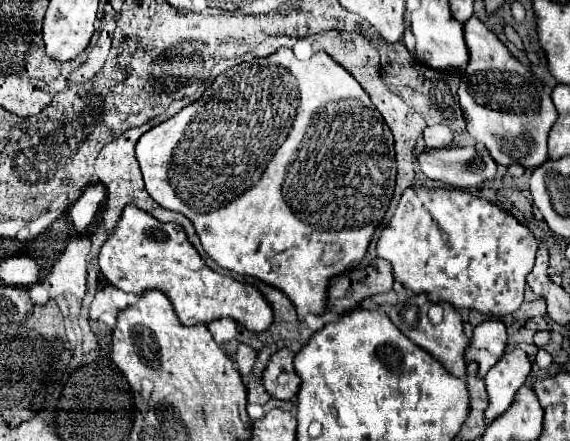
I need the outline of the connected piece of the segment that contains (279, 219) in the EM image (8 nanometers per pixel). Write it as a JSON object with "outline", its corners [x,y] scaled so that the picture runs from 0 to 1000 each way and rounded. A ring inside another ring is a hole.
{"outline":[[[489,109],[482,122],[468,127],[468,132],[451,132],[444,141],[426,141],[416,145],[402,159],[395,159],[391,168],[381,172],[381,181],[360,204],[360,213],[339,231],[342,249],[339,254],[311,254],[307,263],[300,263],[296,272],[268,286],[265,295],[258,295],[240,331],[240,358],[244,358],[244,376],[251,390],[251,408],[254,408],[254,426],[265,440],[265,449],[293,472],[293,476],[307,476],[325,485],[346,531],[353,531],[353,553],[360,562],[360,571],[395,612],[409,612],[423,626],[444,626],[454,630],[489,658],[496,658],[507,680],[518,689],[525,726],[532,730],[539,712],[553,712],[563,717],[574,707],[577,694],[577,635],[598,621],[609,621],[616,612],[626,612],[633,590],[644,576],[647,549],[658,531],[658,522],[665,517],[665,508],[675,499],[675,485],[682,476],[686,449],[689,449],[689,431],[693,431],[693,404],[696,404],[696,381],[693,372],[682,372],[686,363],[675,367],[675,358],[693,358],[693,340],[689,340],[689,304],[682,295],[682,286],[675,281],[672,263],[661,254],[661,245],[654,240],[654,231],[647,227],[644,209],[630,195],[630,186],[612,168],[600,150],[598,159],[591,159],[591,177],[598,177],[595,190],[595,218],[591,213],[570,213],[567,209],[567,190],[553,195],[553,190],[532,190],[532,204],[521,204],[521,168],[528,168],[528,141],[521,141],[521,127],[514,122],[514,113],[507,109]],[[416,249],[423,249],[423,281],[419,290],[395,290],[395,304],[384,304],[384,295],[391,295],[391,286],[416,286]],[[640,290],[665,290],[665,304],[647,304],[647,313],[640,313]]]}

